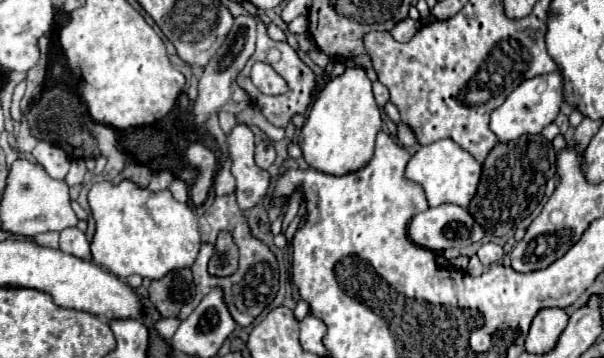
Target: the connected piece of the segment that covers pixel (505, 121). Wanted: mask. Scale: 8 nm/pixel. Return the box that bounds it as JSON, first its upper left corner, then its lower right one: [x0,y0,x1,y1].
[488,71,562,143]

